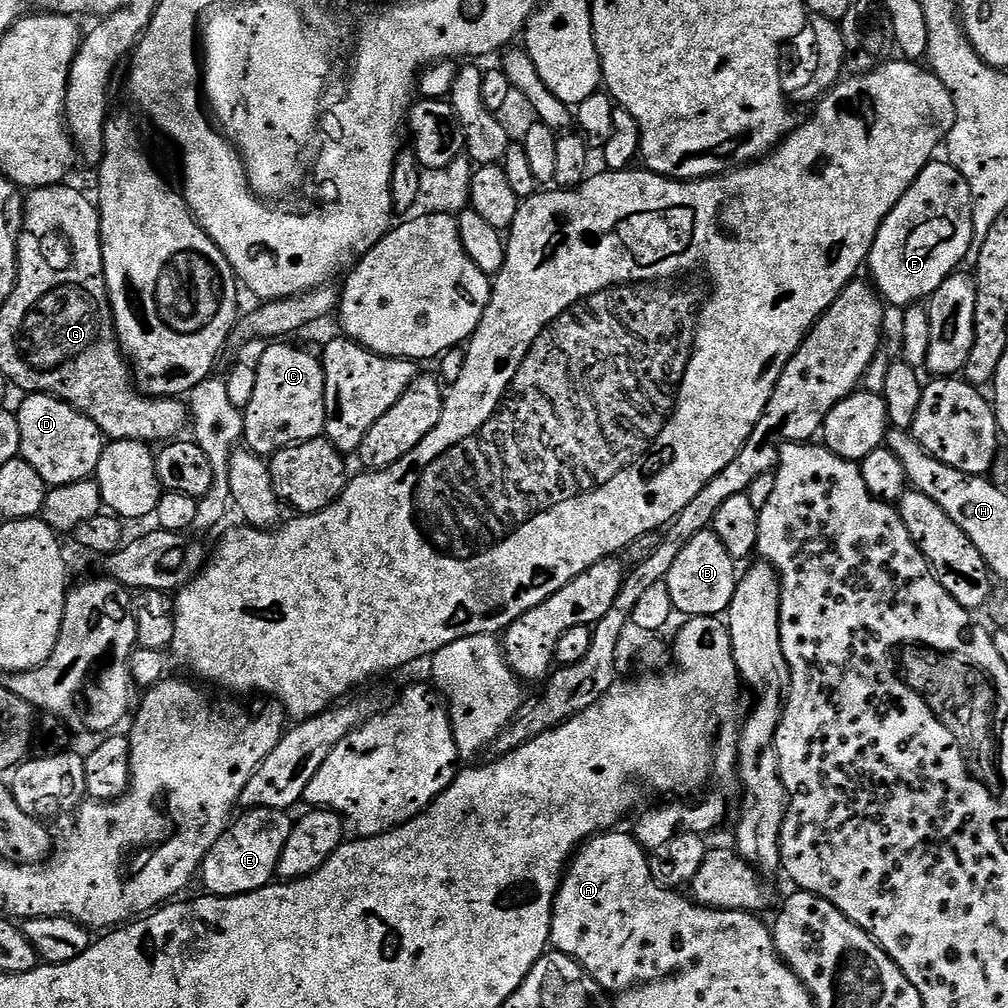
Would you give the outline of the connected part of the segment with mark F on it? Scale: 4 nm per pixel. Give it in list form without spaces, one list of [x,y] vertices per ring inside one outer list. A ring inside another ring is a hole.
[[[927,164],[910,186],[910,190],[906,190],[898,206],[894,206],[894,210],[880,223],[876,240],[872,243],[872,253],[866,261],[867,271],[872,271],[871,283],[881,297],[891,307],[893,304],[897,310],[919,305],[927,301],[928,297],[934,294],[934,290],[938,290],[938,286],[942,286],[942,282],[946,282],[946,278],[963,265],[971,241],[972,195],[966,178],[958,174],[953,164]]]

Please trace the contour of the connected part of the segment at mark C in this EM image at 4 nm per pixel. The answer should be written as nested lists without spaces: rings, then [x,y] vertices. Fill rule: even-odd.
[[[272,342],[267,345],[268,348],[260,356],[260,361],[255,361],[256,381],[254,382],[254,395],[251,396],[250,402],[244,409],[244,438],[243,443],[246,445],[247,451],[255,452],[261,458],[270,458],[274,453],[280,452],[284,448],[289,448],[292,444],[301,444],[307,440],[317,439],[323,433],[324,419],[326,418],[326,410],[324,409],[324,365],[319,359],[316,360],[308,352],[303,352],[300,348],[291,348],[288,342]]]

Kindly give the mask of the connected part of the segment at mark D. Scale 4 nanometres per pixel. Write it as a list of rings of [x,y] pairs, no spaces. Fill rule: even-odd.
[[[28,394],[23,399],[20,408],[15,409],[18,430],[22,430],[20,456],[42,474],[44,483],[57,488],[95,477],[98,458],[102,458],[106,443],[98,425],[56,396]]]

